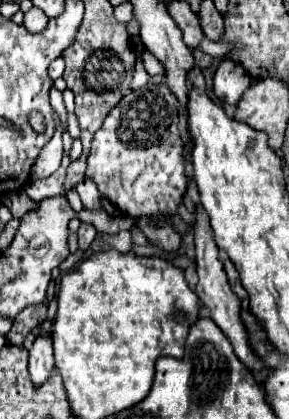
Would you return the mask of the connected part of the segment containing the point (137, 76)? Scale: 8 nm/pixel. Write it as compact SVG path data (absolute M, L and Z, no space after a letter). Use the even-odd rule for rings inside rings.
M136 50L136 72L134 72L134 78L132 78L132 84L130 84L130 90L138 90L140 86L146 86L150 82L150 76L146 74L144 66L142 66L142 60L140 60L140 50Z

